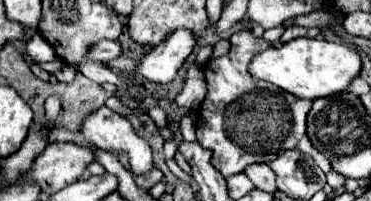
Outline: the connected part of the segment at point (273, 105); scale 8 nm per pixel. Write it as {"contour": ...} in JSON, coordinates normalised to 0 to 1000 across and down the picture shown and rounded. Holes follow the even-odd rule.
{"contour":[[[655,144],[623,174],[623,244],[612,274],[585,284],[558,313],[553,393],[558,393],[558,483],[536,542],[531,602],[531,701],[574,751],[574,811],[601,881],[655,861],[677,811],[730,811],[774,741],[806,741],[838,771],[854,821],[887,861],[892,821],[860,761],[827,662],[822,662],[822,582],[838,542],[833,493],[806,493],[736,413],[704,403],[671,363],[677,294],[736,234],[736,214],[709,184],[687,184],[677,154]],[[693,652],[693,662],[677,662]],[[704,672],[720,672],[704,692]]]}

